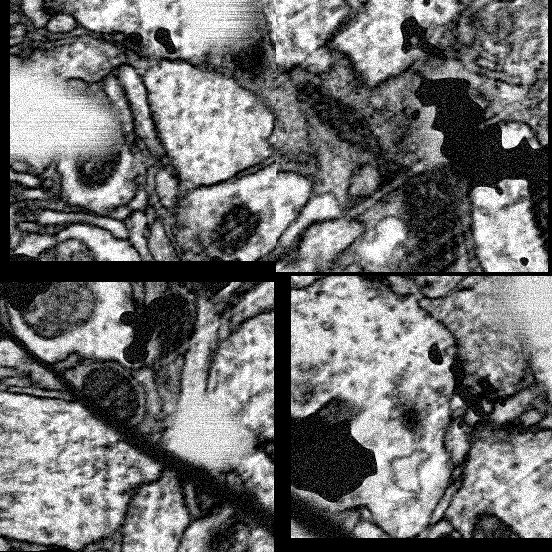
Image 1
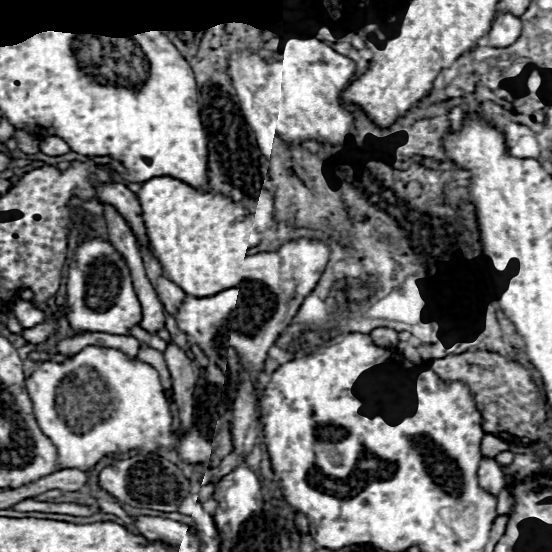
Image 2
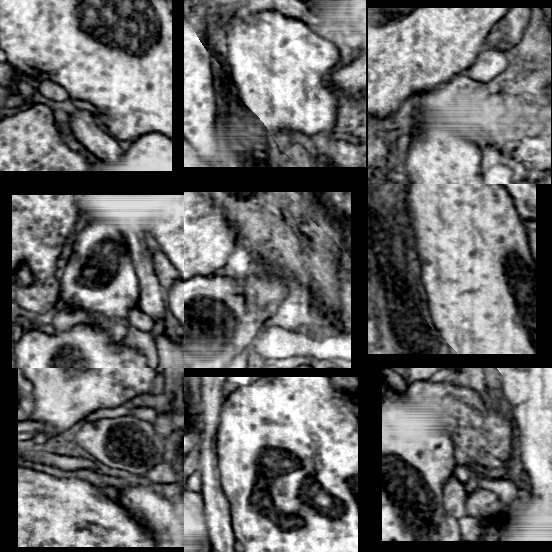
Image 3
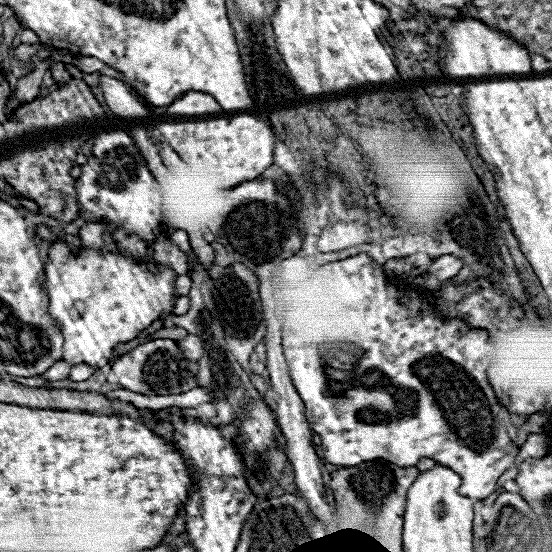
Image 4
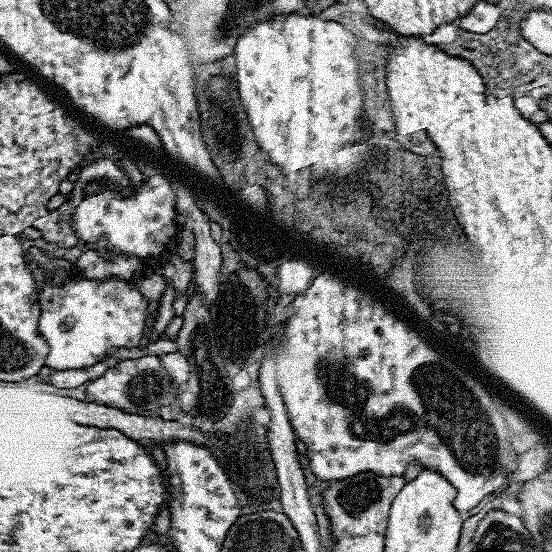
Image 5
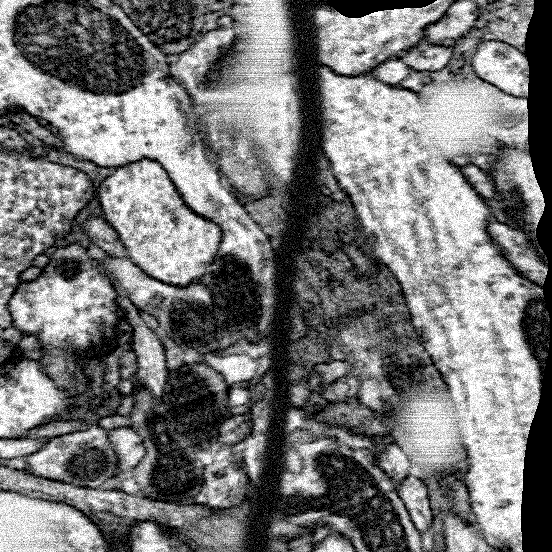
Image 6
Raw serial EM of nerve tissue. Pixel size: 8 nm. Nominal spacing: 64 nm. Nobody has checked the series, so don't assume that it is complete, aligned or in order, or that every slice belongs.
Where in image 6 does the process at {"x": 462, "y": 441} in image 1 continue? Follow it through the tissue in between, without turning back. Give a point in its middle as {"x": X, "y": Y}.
{"x": 394, "y": 461}

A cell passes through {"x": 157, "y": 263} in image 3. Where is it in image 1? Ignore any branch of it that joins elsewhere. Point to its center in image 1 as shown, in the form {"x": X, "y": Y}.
{"x": 170, "y": 194}

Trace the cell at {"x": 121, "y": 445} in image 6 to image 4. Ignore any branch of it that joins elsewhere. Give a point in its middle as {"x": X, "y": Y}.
{"x": 192, "y": 345}

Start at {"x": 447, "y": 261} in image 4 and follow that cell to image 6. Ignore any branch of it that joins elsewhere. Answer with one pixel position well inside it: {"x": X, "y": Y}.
{"x": 338, "y": 369}

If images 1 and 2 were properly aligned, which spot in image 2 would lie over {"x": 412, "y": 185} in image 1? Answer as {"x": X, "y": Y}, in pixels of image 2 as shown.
{"x": 432, "y": 233}

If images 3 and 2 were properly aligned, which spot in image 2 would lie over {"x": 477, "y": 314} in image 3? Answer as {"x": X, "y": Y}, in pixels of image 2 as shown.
{"x": 544, "y": 303}

